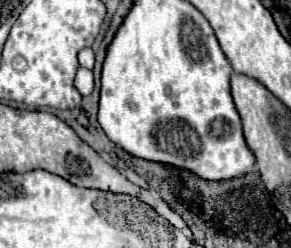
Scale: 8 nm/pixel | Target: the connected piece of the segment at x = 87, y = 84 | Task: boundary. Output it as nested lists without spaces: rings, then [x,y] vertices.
[[[80,68],[76,78],[74,78],[74,86],[78,88],[78,92],[82,96],[88,96],[94,90],[94,76],[92,76],[92,72],[86,70],[86,68]]]

